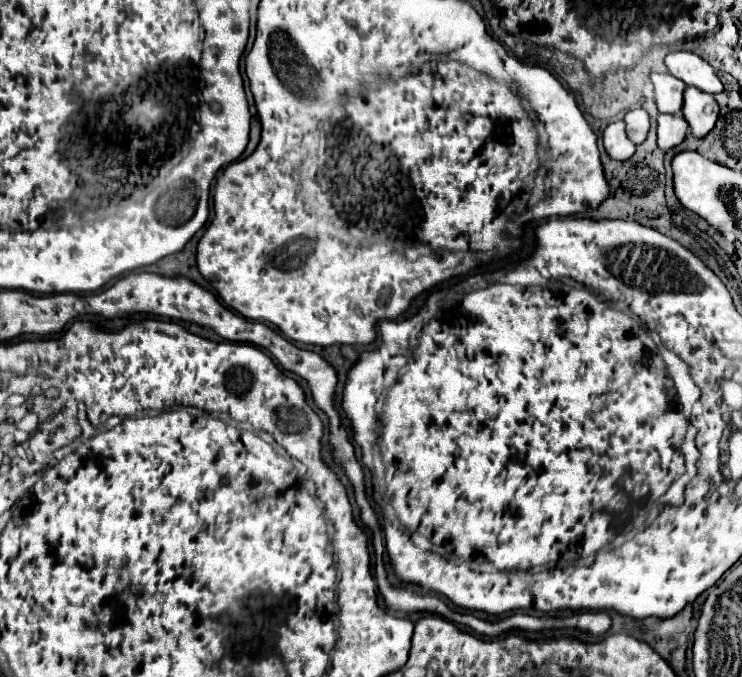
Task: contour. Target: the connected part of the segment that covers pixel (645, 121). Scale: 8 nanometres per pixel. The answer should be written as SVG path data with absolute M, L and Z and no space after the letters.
M637 108L637 110L629 110L625 114L625 134L633 144L641 144L649 132L649 116L645 110Z

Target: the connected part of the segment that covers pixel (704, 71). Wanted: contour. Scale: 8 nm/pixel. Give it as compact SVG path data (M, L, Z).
M671 52L665 58L669 74L683 80L687 86L695 86L707 94L717 94L723 84L711 64L693 52Z

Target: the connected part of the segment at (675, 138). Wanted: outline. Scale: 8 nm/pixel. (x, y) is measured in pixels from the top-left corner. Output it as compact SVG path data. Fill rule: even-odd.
M659 114L657 116L657 146L661 150L669 150L683 142L689 124L681 114Z

